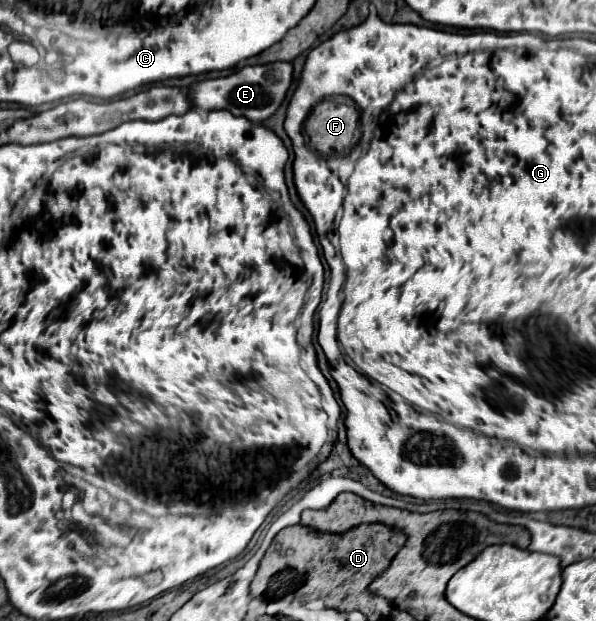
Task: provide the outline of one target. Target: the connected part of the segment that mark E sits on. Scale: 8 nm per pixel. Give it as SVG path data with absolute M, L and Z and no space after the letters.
M289 62L245 66L231 76L203 80L197 86L191 86L191 100L195 108L201 108L201 110L221 110L223 108L223 110L233 112L235 116L245 116L251 122L263 122L269 116L273 116L283 104L285 94L291 86L291 78L293 78L293 66Z

